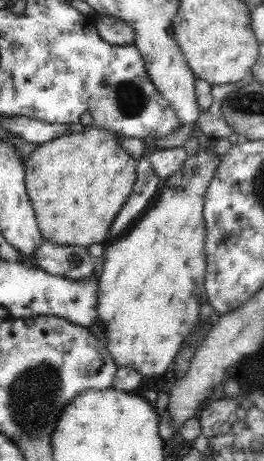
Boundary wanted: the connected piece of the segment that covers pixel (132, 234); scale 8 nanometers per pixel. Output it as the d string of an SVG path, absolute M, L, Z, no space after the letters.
M213 146L209 148L199 148L199 152L195 156L187 156L187 160L184 162L183 168L179 173L174 174L168 178L164 185L161 186L161 190L158 192L158 196L145 213L144 216L138 220L134 226L124 234L123 238L117 239L109 246L106 246L105 260L102 264L102 274L98 279L97 284L97 302L95 306L95 312L97 322L105 328L104 340L106 340L105 348L108 349L109 354L113 358L113 362L118 366L129 366L132 370L136 369L138 374L141 374L143 378L152 379L153 377L161 376L167 372L170 368L170 364L174 362L174 356L178 354L180 346L184 343L184 339L188 336L188 333L192 330L193 326L199 321L200 309L202 308L202 300L204 298L204 275L207 262L205 259L205 246L204 238L206 234L206 226L203 220L203 202L204 195L215 170L220 164L222 156L217 156L213 152Z

